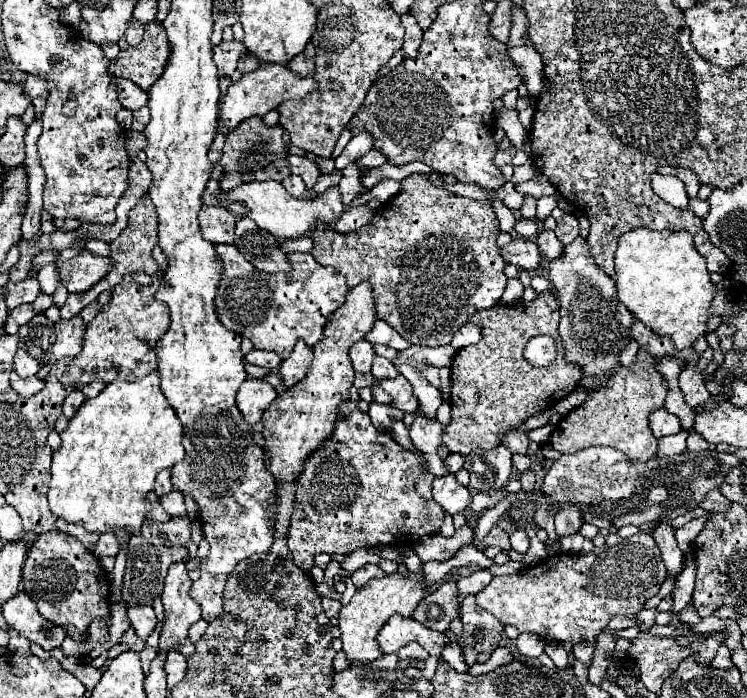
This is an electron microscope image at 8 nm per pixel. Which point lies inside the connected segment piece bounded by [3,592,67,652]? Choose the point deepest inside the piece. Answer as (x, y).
(20, 612)

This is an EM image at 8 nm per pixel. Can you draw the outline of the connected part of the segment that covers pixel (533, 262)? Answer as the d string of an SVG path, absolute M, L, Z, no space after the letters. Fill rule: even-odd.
M515 238L507 246L503 246L501 256L505 258L505 262L511 262L513 266L529 270L529 272L537 270L539 262L541 262L537 244L531 240L525 240L525 238Z

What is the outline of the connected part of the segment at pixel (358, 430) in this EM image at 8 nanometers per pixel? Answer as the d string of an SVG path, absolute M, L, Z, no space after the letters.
M343 402L337 416L337 432L333 438L305 462L305 474L297 482L297 498L293 506L291 526L289 526L289 550L297 560L301 570L309 572L315 564L315 554L349 554L357 548L373 546L405 546L415 544L419 538L437 534L443 524L443 510L433 500L423 500L415 492L415 482L419 478L419 456L397 444L391 432L377 430L369 414L361 412L355 402Z

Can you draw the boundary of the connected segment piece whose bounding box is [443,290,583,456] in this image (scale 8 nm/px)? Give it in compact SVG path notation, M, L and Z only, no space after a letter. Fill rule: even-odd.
M547 290L539 294L533 302L517 302L513 306L497 302L489 310L479 310L469 318L469 322L479 324L481 328L481 340L477 344L471 344L463 350L459 350L451 364L451 422L443 430L443 444L461 456L467 456L475 448L495 448L499 444L499 432L509 426L519 426L525 418L533 416L535 412L541 412L545 408L553 408L559 400L563 400L567 394L579 388L581 382L581 370L565 360L565 348L557 334L559 326L559 304L553 294L553 290ZM537 334L549 334L557 342L557 360L547 368L533 368L529 362L523 362L523 348L527 342Z

